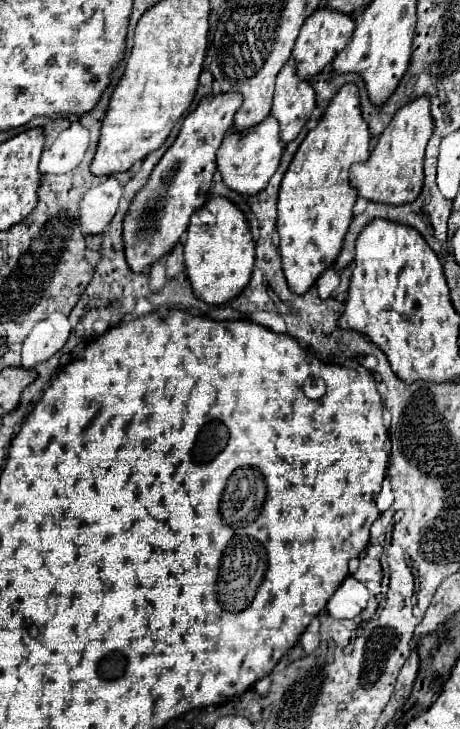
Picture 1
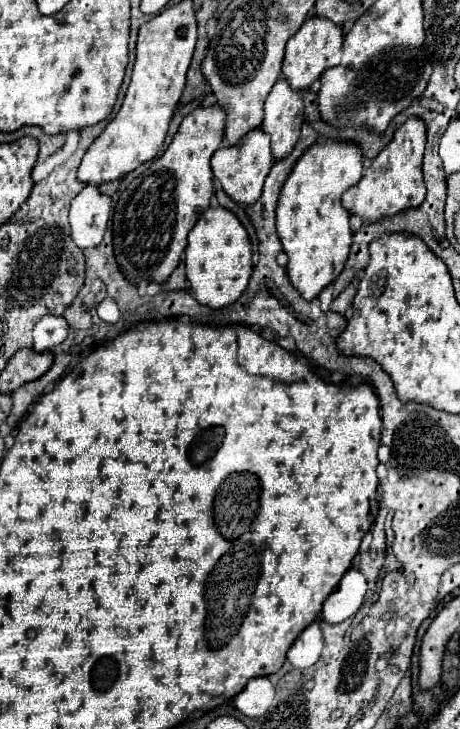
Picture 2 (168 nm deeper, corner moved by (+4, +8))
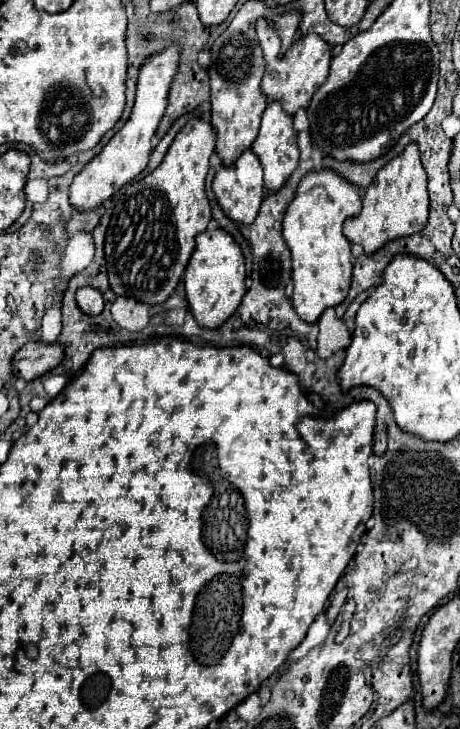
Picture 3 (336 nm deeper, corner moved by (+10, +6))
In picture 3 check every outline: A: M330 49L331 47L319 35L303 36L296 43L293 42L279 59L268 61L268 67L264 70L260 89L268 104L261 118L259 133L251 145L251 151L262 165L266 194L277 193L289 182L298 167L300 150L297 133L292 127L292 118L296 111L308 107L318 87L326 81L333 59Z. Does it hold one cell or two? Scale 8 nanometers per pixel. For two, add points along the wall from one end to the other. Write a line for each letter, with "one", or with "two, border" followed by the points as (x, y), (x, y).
A: two, border (268, 103), (275, 102), (288, 115), (292, 116)

